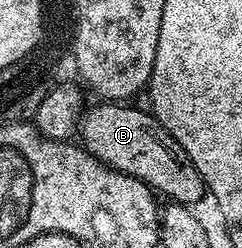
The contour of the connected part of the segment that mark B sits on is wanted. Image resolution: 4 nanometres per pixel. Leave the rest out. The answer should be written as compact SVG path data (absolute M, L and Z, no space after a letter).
M100 102L97 108L92 108L89 112L87 109L78 128L83 147L108 167L138 178L153 193L161 197L169 196L166 198L177 204L196 206L206 196L206 185L194 162L190 162L190 154L178 146L178 142L156 121L151 111L144 109L143 112L140 108L128 107L132 106L120 102Z

